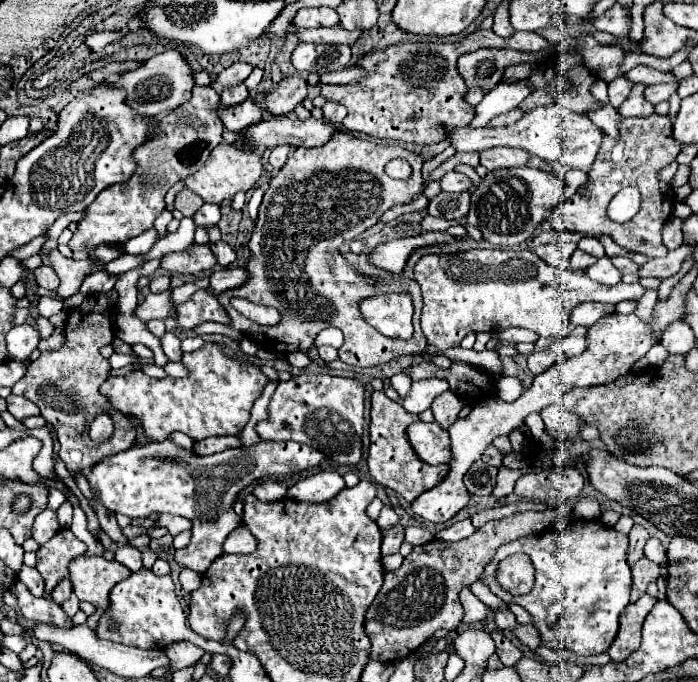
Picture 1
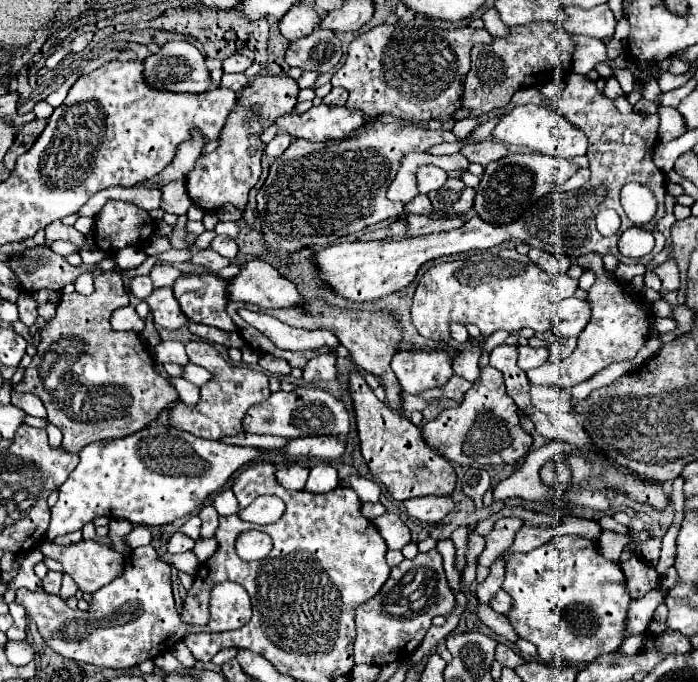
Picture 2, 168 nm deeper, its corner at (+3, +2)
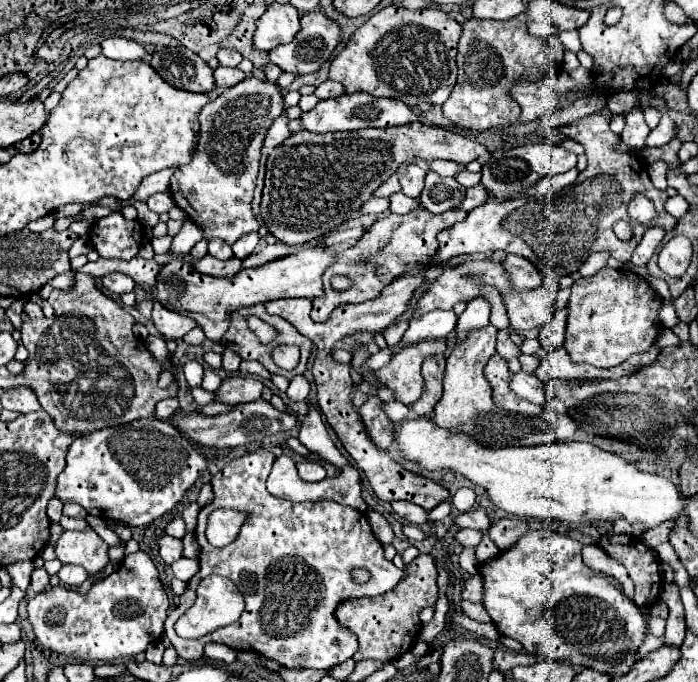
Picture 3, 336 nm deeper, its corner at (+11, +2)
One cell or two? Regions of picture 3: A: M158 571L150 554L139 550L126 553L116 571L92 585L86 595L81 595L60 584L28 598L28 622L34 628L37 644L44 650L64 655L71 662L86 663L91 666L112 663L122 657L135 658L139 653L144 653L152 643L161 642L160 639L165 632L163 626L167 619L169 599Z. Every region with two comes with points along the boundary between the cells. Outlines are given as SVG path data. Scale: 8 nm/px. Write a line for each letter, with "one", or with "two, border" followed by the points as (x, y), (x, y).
A: one

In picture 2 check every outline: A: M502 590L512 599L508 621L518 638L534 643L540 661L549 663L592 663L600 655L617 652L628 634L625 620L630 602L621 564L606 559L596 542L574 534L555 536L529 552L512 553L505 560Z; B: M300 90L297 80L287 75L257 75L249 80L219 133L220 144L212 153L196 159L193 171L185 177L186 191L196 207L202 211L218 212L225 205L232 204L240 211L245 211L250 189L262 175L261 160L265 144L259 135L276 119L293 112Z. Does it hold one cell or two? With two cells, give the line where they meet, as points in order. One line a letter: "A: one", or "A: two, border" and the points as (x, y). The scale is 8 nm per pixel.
A: one
B: one

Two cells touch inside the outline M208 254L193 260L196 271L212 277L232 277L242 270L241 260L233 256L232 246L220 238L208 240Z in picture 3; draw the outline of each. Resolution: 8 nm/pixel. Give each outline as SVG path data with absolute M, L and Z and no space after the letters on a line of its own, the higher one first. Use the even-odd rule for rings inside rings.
M220 238L208 240L207 251L209 255L217 257L220 260L231 259L233 257L232 246Z
M205 254L201 259L193 260L192 264L196 271L212 277L232 277L243 269L241 260L235 256L231 259L220 260L217 257L212 257L212 255Z

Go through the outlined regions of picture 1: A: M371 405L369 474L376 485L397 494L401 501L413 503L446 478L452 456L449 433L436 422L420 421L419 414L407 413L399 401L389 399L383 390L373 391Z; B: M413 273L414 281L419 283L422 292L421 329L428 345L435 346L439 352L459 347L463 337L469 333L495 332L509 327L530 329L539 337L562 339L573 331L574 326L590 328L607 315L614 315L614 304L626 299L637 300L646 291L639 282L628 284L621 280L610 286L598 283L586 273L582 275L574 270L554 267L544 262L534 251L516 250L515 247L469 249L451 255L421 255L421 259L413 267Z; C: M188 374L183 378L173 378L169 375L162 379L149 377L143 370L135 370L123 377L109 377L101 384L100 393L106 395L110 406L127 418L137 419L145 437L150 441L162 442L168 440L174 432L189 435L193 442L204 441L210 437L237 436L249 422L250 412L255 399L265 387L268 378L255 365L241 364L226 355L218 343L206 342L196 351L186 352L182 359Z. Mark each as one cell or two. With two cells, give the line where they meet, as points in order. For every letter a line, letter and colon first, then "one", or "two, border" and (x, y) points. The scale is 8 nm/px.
A: two, border (419, 421), (413, 422), (405, 430), (406, 440), (410, 447), (427, 464), (447, 464)
B: two, border (613, 304), (595, 300), (578, 304), (570, 312), (570, 323), (573, 326)
C: one

